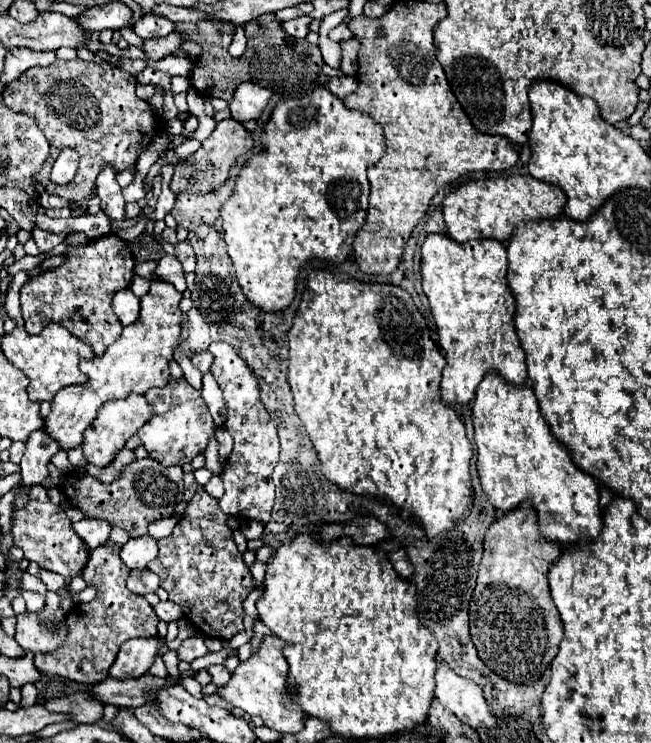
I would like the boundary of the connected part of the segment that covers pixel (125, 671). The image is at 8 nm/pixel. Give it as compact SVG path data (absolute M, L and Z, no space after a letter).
M136 638L136 640L128 640L122 644L112 668L110 668L110 676L118 678L118 680L126 680L126 678L140 678L148 672L148 668L154 662L154 656L158 654L160 648L160 640L158 638Z

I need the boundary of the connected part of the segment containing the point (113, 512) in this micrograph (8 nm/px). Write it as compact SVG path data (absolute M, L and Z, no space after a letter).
M142 458L142 460L132 460L126 468L124 474L112 484L102 484L96 482L90 474L64 474L62 484L58 486L60 492L66 496L66 500L78 508L86 518L100 518L110 522L110 526L118 526L126 530L132 538L144 536L148 532L148 524L170 516L184 500L184 482L182 482L182 468L180 466L160 466L160 462L154 462L154 458Z

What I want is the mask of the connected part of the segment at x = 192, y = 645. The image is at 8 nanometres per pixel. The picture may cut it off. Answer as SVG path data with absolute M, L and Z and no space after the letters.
M196 632L194 636L182 640L180 648L176 648L176 656L178 660L184 660L184 662L192 662L194 658L198 656L204 656L208 652L206 644L204 644L204 636L200 632Z

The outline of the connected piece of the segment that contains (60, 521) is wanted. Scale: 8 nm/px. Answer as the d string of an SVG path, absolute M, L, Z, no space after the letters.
M32 486L32 490L28 490L28 506L22 506L22 510L14 510L12 540L14 540L14 546L24 550L26 560L34 560L40 568L58 572L68 580L80 574L88 560L88 548L78 538L78 534L72 530L70 524L72 522L68 520L64 510L50 502L46 488Z

